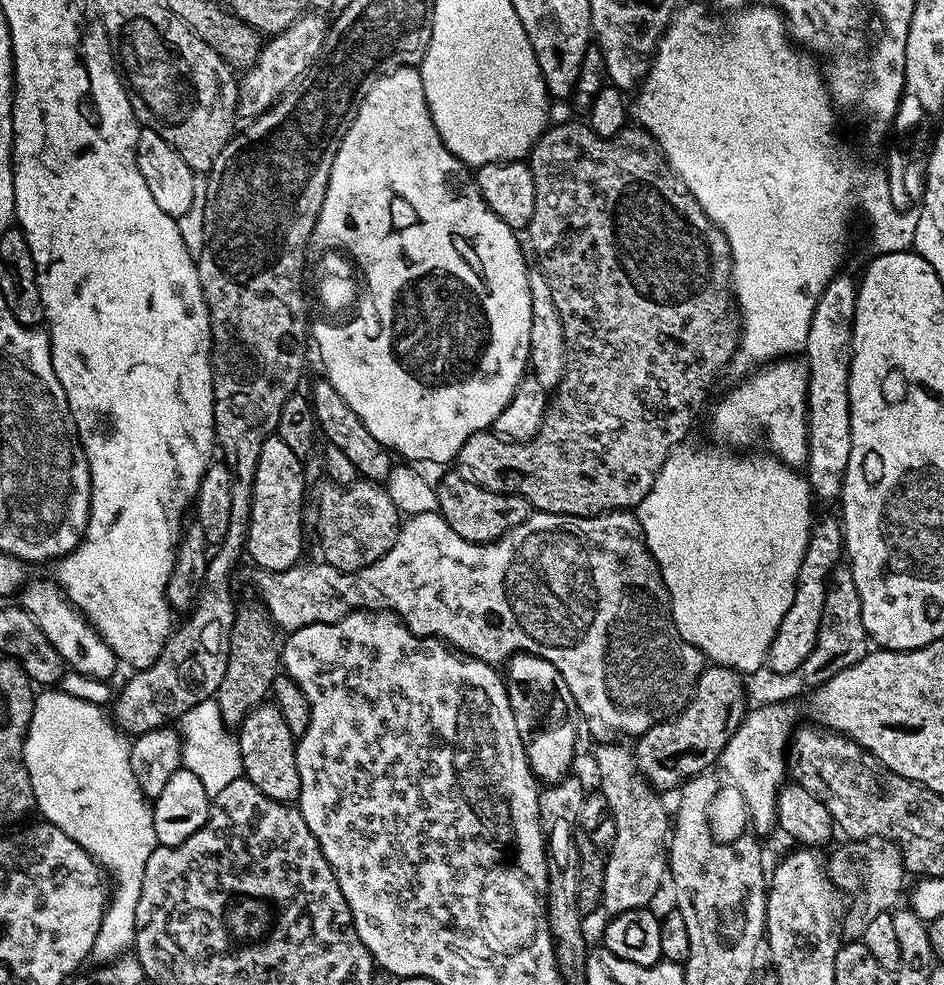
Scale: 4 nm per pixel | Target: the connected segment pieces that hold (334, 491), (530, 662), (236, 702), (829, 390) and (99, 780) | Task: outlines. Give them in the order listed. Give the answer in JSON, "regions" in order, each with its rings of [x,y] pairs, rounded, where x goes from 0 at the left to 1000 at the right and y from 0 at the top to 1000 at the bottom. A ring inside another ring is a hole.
{"regions":[[[[379,485],[374,491],[357,493],[351,489],[344,490],[339,499],[339,509],[335,512],[335,544],[339,547],[339,560],[342,572],[358,578],[359,581],[377,581],[389,573],[395,573],[422,546],[426,535],[426,521],[417,514],[410,494],[385,485]]],[[[548,664],[537,671],[536,697],[544,734],[555,754],[557,770],[565,788],[577,797],[588,796],[603,787],[610,768],[610,731],[612,720],[604,705],[604,696],[583,672],[569,666]]],[[[255,612],[250,618],[248,640],[244,644],[244,664],[239,672],[239,684],[228,705],[229,716],[235,721],[237,734],[243,737],[253,735],[274,715],[285,710],[288,694],[299,682],[299,650],[294,639],[284,626],[280,614]]],[[[888,278],[875,290],[862,319],[850,354],[856,371],[856,470],[854,488],[865,509],[885,509],[894,491],[896,469],[900,469],[900,404],[898,385],[903,366],[903,327],[908,285]]],[[[47,701],[39,706],[25,753],[28,782],[31,783],[38,811],[37,819],[50,836],[61,839],[66,847],[78,851],[78,855],[94,865],[118,892],[119,889],[123,892],[123,902],[121,897],[114,921],[110,923],[108,940],[104,940],[104,952],[100,952],[100,960],[93,970],[93,975],[102,981],[113,981],[126,975],[143,959],[144,925],[150,891],[159,867],[167,860],[161,838],[161,821],[142,790],[136,764],[132,746],[109,718],[87,713],[87,709],[74,709],[74,705],[63,701]]]]}

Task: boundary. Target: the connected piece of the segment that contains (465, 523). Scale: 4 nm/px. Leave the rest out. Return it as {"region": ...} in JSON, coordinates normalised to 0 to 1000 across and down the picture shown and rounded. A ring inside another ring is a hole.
{"region":[[[480,477],[461,492],[464,519],[481,542],[489,542],[498,550],[517,552],[535,544],[544,534],[549,534],[561,523],[561,513],[552,504],[537,504],[531,499],[520,499],[506,493],[500,487],[493,487],[486,478]]]}

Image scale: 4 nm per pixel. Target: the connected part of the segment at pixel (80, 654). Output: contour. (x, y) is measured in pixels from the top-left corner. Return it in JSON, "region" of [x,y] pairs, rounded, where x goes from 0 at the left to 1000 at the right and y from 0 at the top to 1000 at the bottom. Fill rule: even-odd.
{"region":[[[26,592],[20,602],[20,616],[30,620],[36,627],[36,631],[40,631],[44,644],[49,644],[49,648],[53,648],[53,656],[57,656],[57,660],[61,660],[69,675],[83,684],[118,691],[119,685],[122,684],[123,677],[125,677],[125,671],[121,660],[117,660],[117,656],[112,656],[112,652],[102,642],[102,637],[68,606],[68,602],[58,592],[34,592]]]}

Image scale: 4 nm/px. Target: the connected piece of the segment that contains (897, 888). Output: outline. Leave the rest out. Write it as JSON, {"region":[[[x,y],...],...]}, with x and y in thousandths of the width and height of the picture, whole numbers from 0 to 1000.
{"region":[[[921,851],[890,857],[875,869],[877,892],[891,903],[903,906],[903,922],[916,935],[930,932],[930,928],[945,926],[950,921],[949,913],[958,902],[960,882],[953,862],[946,854]]]}

